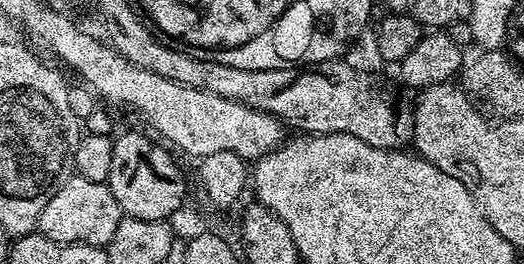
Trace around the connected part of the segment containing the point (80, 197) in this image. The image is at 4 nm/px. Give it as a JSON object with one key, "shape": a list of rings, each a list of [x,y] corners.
{"shape":[[[74,177],[62,185],[59,193],[47,201],[47,205],[43,205],[43,213],[39,213],[37,218],[36,230],[51,241],[86,243],[92,247],[106,248],[122,217],[119,201],[115,201],[108,183]]]}

